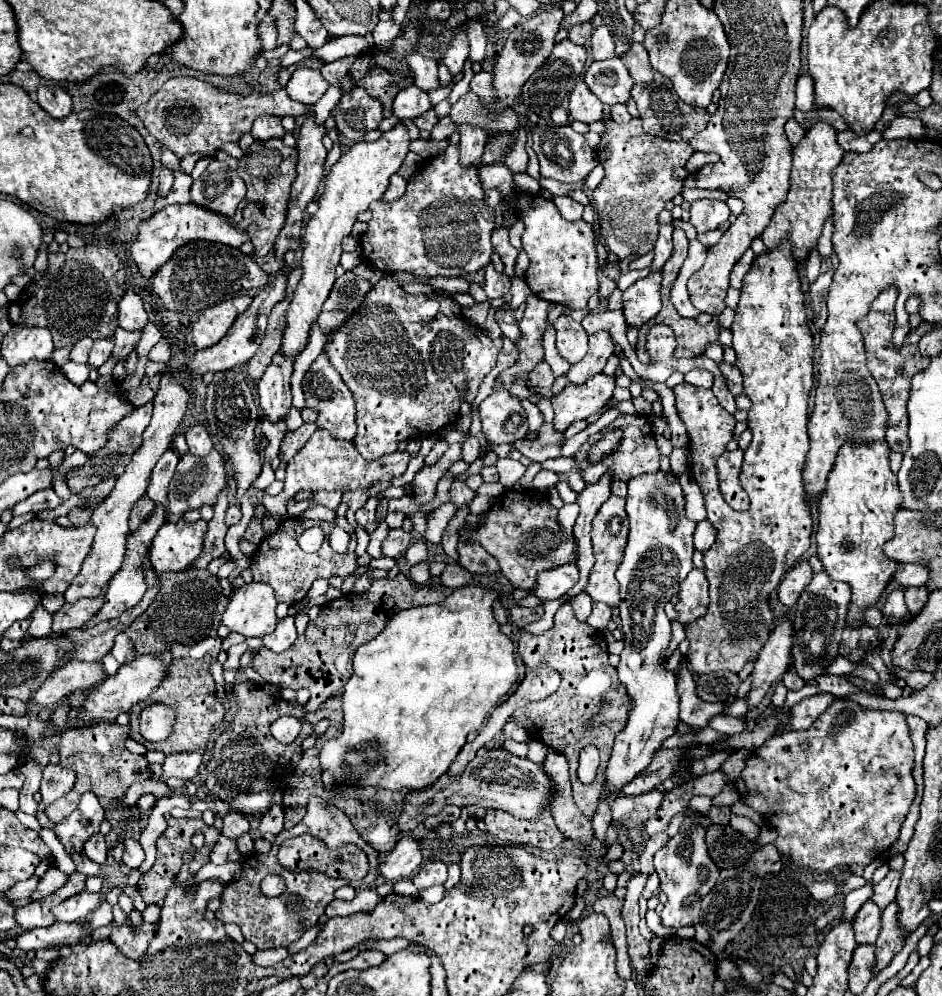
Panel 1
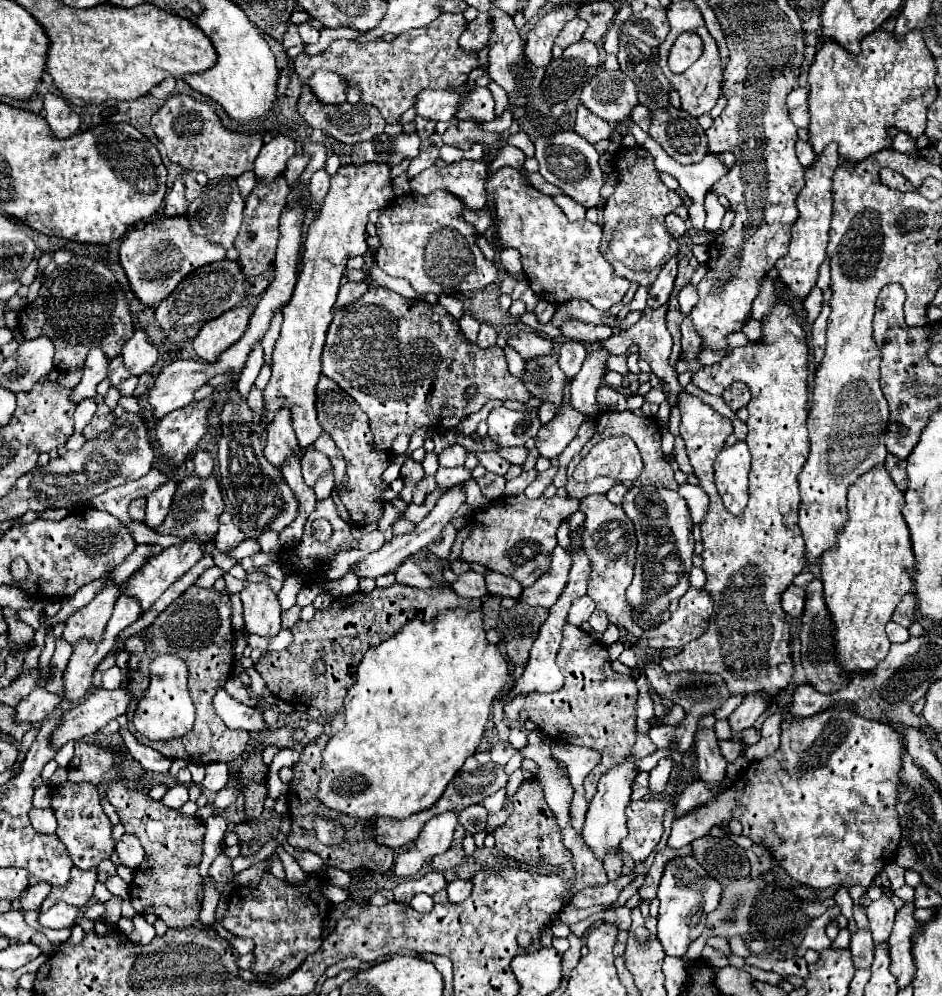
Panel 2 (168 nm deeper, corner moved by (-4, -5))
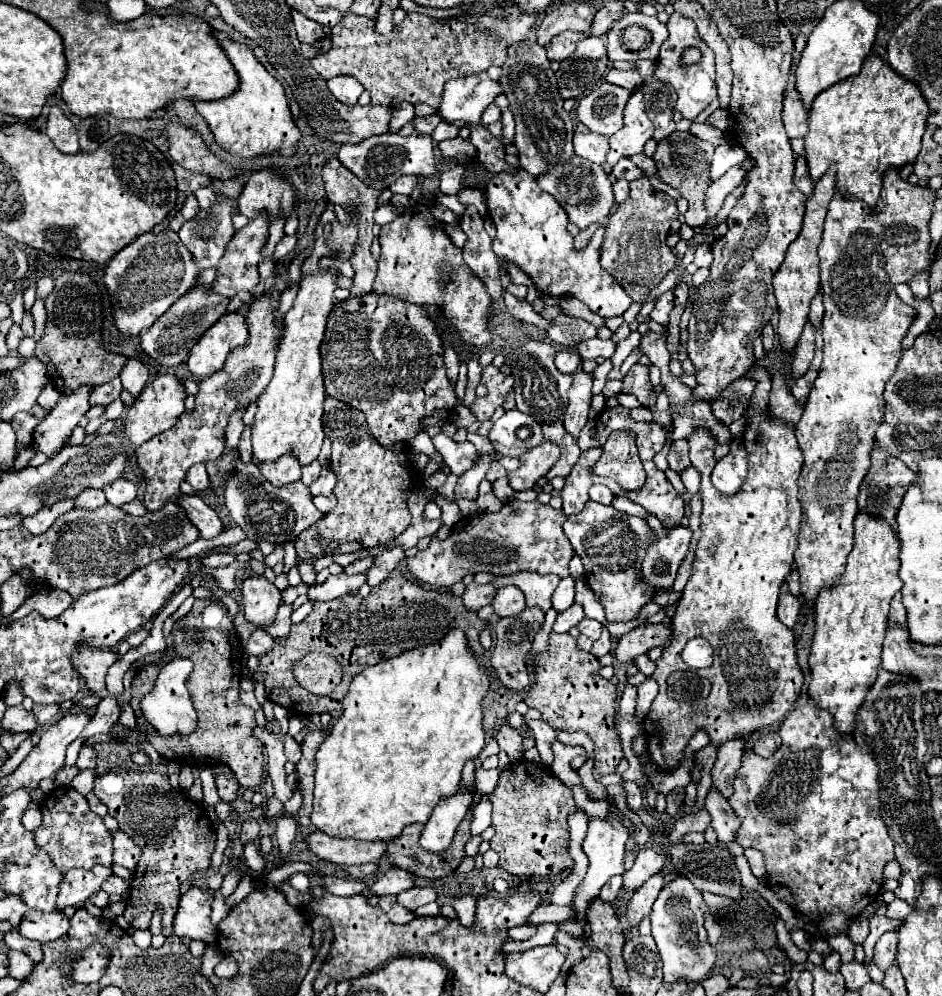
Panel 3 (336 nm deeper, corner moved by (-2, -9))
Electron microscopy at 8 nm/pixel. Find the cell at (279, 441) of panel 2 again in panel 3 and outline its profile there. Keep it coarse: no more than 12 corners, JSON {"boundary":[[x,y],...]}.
{"boundary":[[292,453],[260,463],[272,485],[300,479],[300,463]]}

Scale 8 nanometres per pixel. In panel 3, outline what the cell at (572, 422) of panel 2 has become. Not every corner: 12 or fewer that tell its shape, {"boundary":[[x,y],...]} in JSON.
{"boundary":[[544,441],[520,457],[508,473],[514,491],[530,489],[560,457],[560,447]]}

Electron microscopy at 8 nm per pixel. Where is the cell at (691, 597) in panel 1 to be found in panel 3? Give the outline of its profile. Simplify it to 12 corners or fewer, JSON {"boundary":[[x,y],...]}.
{"boundary":[[666,617],[620,637],[614,657],[630,663],[654,647],[672,643],[674,625]]}

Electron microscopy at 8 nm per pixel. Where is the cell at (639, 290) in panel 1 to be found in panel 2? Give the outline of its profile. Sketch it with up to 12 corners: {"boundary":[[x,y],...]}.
{"boundary":[[666,305],[644,309],[642,319],[620,335],[598,341],[612,355],[630,345],[662,381],[672,407],[682,385],[670,365],[672,337]]}

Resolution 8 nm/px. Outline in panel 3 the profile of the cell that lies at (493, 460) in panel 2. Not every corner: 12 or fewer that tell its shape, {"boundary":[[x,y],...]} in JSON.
{"boundary":[[438,433],[434,447],[444,463],[462,475],[478,461],[478,451],[470,441],[456,443]]}

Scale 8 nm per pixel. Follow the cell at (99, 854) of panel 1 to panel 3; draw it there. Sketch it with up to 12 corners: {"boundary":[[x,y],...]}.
{"boundary":[[110,875],[102,889],[112,895],[124,895],[128,881]]}

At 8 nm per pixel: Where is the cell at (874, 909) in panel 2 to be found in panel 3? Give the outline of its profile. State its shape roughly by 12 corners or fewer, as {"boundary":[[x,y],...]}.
{"boundary":[[888,931],[874,947],[882,971],[892,965],[898,947],[896,931]]}

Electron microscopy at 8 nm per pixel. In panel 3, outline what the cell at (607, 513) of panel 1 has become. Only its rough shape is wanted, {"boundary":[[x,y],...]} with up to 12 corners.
{"boundary":[[588,501],[564,533],[610,623],[636,619],[646,521]]}

